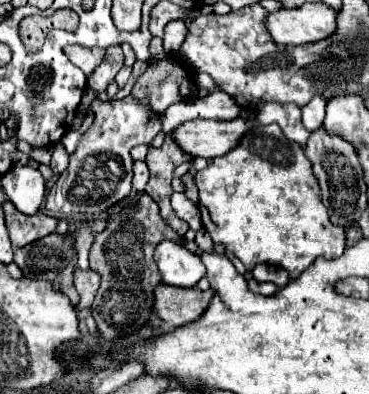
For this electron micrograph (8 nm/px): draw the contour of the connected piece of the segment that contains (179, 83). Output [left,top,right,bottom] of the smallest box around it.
[131,53,197,117]

